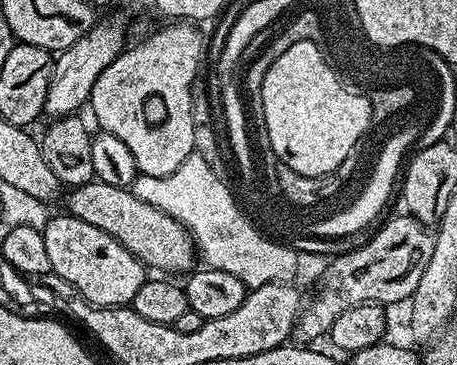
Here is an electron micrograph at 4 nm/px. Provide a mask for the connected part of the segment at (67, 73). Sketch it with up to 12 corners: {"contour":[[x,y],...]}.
{"contour":[[100,19],[54,57],[44,113],[78,113],[125,50]]}

